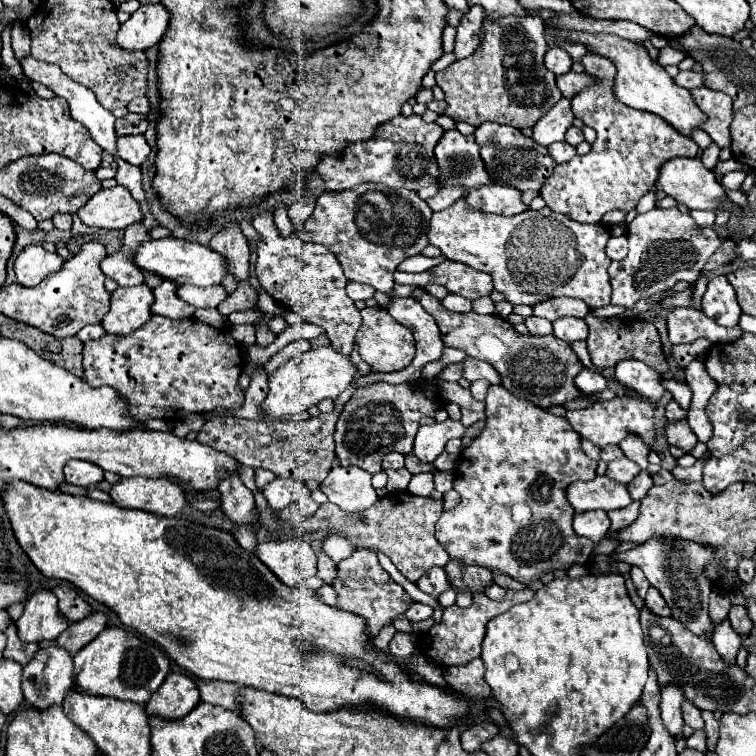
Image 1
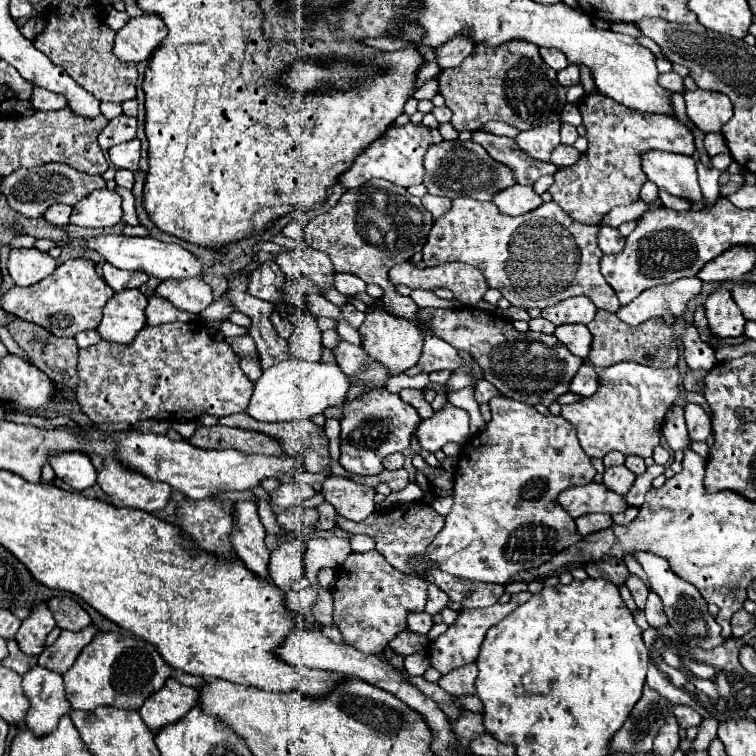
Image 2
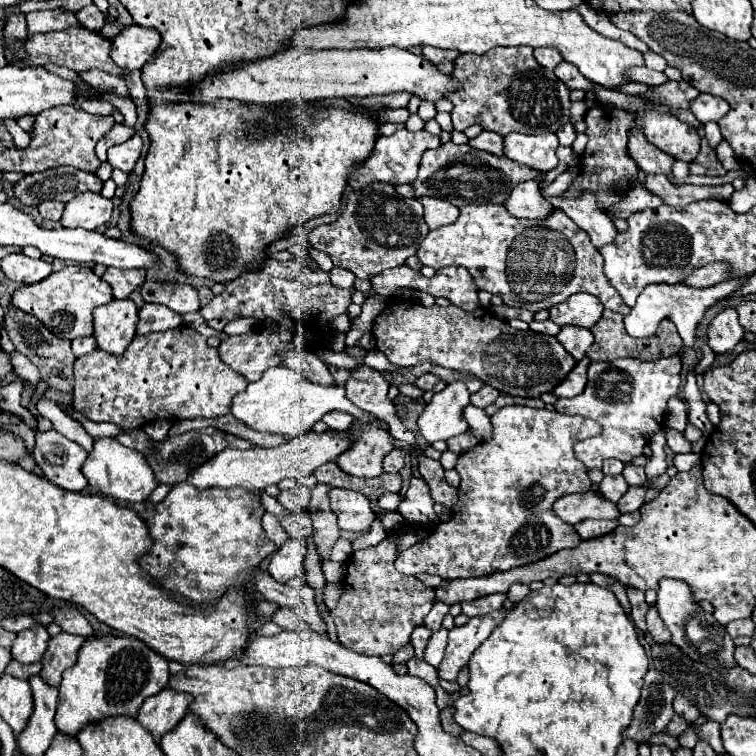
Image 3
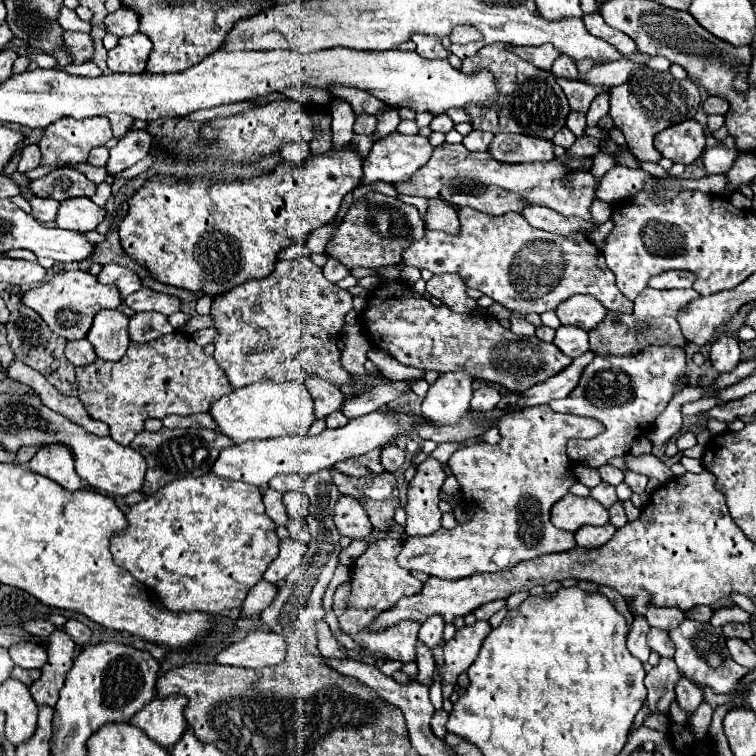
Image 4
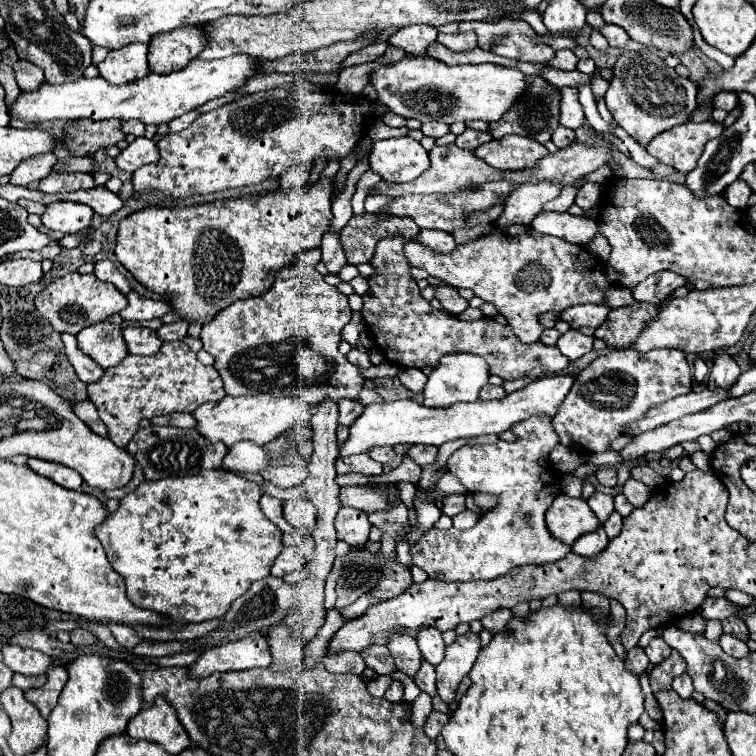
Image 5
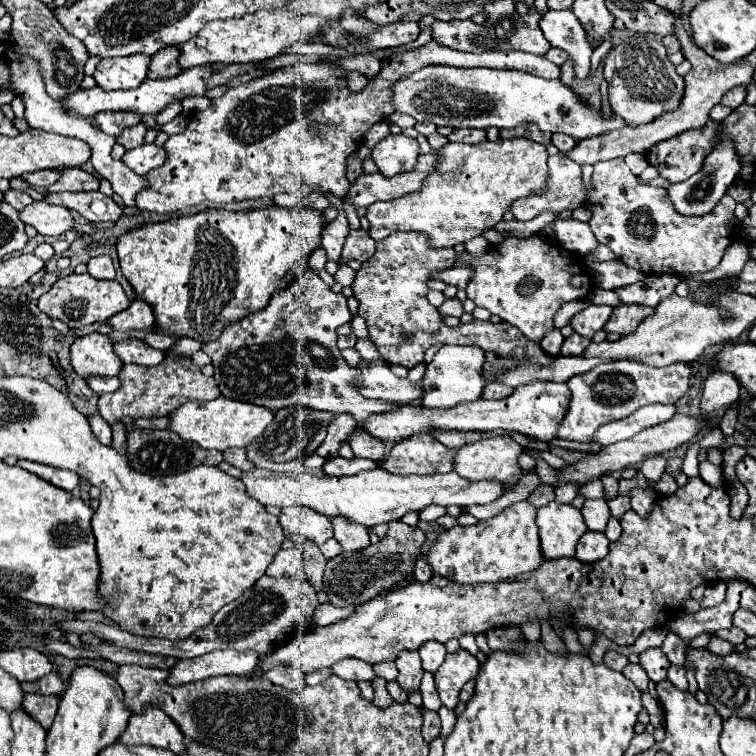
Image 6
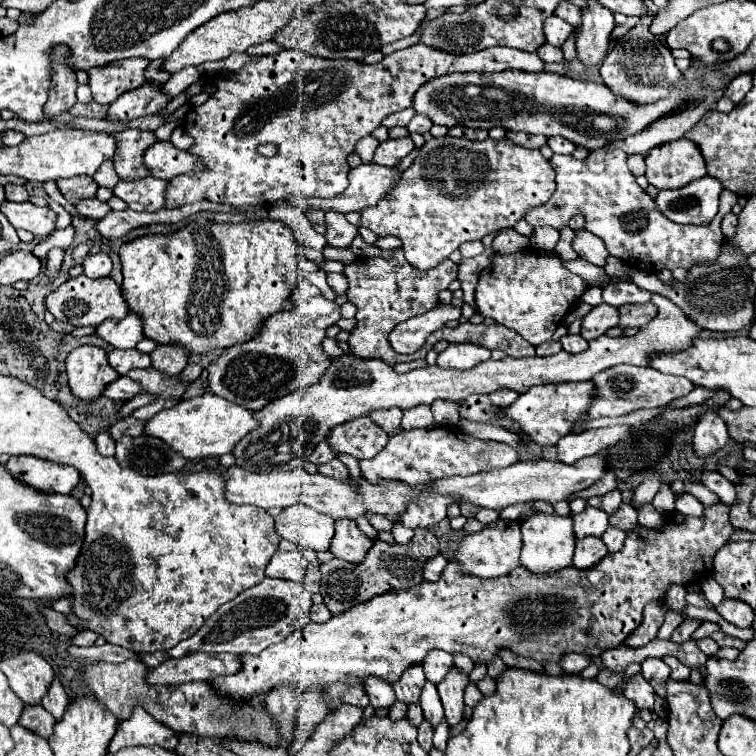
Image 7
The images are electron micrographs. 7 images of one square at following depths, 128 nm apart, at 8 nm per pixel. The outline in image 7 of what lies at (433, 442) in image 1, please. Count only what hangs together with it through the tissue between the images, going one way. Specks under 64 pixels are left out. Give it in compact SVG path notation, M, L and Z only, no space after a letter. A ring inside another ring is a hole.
M450 344L444 352L438 354L436 364L440 368L458 368L458 370L468 370L484 360L490 358L490 350L478 344ZM436 400L432 404L434 420L442 426L454 426L460 420L460 404L462 402L450 402L450 400Z

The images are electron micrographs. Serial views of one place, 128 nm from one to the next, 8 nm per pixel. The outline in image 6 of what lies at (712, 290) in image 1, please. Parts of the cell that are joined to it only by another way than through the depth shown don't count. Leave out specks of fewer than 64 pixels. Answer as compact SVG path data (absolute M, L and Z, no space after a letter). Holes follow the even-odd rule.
M714 370L704 382L704 394L702 394L700 410L716 414L716 418L712 420L712 426L718 426L718 418L722 416L724 408L730 406L732 402L736 402L738 398L740 398L738 380L730 372Z

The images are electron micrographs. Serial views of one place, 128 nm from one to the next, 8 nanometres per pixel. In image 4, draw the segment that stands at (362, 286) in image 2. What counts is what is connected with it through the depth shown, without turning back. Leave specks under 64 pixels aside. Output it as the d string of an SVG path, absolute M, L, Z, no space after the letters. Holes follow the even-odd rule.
M328 258L328 264L322 268L324 270L324 276L326 276L326 280L330 280L330 282L340 282L340 280L344 280L346 276L350 276L350 270L348 268L344 268L338 260L334 260L334 258Z

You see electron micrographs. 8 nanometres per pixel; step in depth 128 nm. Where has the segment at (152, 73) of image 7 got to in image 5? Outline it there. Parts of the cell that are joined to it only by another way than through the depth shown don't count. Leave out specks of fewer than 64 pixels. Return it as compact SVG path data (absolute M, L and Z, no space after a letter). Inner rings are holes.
M196 24L196 28L176 28L176 32L156 36L148 52L150 72L168 74L186 68L188 62L204 50L204 44L208 44L204 24Z

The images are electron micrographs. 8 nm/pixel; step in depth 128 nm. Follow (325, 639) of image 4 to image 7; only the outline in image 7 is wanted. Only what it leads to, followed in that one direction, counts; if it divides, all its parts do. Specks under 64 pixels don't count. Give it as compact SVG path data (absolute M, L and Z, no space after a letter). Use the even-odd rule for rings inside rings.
M368 676L368 680L364 680L364 692L368 692L370 704L374 708L392 706L396 702L392 684L388 684L386 680L376 680L376 676Z

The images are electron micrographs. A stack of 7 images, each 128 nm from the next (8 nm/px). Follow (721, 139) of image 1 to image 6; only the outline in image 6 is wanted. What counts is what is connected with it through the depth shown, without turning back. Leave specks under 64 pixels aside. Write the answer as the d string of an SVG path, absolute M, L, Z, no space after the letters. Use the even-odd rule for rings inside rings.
M732 88L728 94L724 94L724 98L720 100L720 104L728 106L728 108L738 108L742 102L744 102L744 96L746 96L746 90L744 88Z

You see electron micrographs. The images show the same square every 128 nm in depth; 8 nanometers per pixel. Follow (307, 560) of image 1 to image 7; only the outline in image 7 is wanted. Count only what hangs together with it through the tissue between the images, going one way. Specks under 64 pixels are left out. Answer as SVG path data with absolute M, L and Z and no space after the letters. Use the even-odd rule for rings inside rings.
M298 550L276 552L270 560L270 564L266 566L266 576L268 578L288 578L288 580L302 582L306 566L308 566L308 562Z

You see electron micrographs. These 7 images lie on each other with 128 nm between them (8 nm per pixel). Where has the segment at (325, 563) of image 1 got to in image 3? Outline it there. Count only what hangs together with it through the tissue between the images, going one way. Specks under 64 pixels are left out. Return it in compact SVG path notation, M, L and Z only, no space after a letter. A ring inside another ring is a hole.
M326 562L324 566L324 578L326 582L334 582L334 584L340 584L344 580L344 566L338 564L338 562Z

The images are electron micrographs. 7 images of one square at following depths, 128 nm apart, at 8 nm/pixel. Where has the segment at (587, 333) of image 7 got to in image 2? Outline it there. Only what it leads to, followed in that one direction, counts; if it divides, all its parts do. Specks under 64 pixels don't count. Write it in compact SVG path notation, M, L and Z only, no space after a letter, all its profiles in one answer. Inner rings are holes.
M586 296L568 298L568 300L562 300L560 304L554 304L554 306L548 306L542 310L542 316L548 318L556 326L570 324L570 322L588 324L588 322L592 322L594 314L596 314L596 306Z

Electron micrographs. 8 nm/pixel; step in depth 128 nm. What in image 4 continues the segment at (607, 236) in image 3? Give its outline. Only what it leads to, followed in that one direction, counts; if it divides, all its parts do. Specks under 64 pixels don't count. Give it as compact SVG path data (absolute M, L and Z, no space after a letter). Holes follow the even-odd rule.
M464 144L436 146L430 160L412 176L412 180L396 184L400 194L420 196L420 198L440 198L454 206L470 206L490 216L500 216L506 212L522 212L526 202L548 206L562 216L576 216L588 220L592 228L586 232L590 236L598 224L592 220L590 206L594 202L596 178L590 172L572 170L564 162L530 162L530 164L500 164L486 152L468 152Z

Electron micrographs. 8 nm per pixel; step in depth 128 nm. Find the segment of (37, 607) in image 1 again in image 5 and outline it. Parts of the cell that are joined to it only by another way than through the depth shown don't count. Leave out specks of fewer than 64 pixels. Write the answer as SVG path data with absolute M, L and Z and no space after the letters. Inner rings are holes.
M12 644L4 646L2 654L4 654L6 666L24 676L40 676L46 672L46 668L52 662L52 658L48 654L42 654L42 652L30 650L30 648L22 648L22 646L12 646Z

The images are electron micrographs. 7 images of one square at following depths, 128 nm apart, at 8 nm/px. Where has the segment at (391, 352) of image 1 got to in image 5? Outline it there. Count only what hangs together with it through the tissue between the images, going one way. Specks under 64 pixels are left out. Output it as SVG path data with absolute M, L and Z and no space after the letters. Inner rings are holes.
M386 238L378 242L376 256L372 258L376 276L368 278L370 290L362 296L366 330L388 362L406 368L434 368L440 362L440 356L446 356L448 352L474 352L476 356L484 356L490 374L496 374L502 380L540 378L546 372L562 372L568 368L570 360L562 356L556 346L546 346L542 342L524 344L508 326L498 324L494 318L466 322L444 310L432 308L430 302L420 296L416 282L410 278L410 264L402 252L404 242L404 238Z

